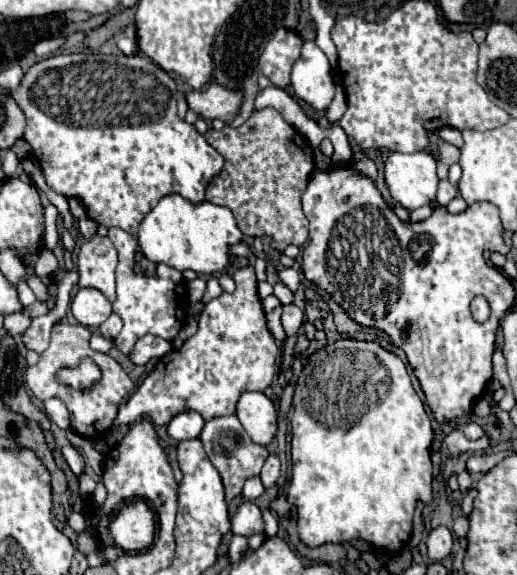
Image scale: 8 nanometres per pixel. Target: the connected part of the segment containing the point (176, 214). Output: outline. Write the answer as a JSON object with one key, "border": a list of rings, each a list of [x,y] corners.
{"border":[[[177,193],[163,197],[141,221],[137,231],[137,245],[151,263],[165,263],[179,271],[191,269],[199,275],[213,275],[215,271],[221,271],[229,263],[227,247],[241,243],[241,239],[243,233],[227,207],[209,201],[193,205]]]}

